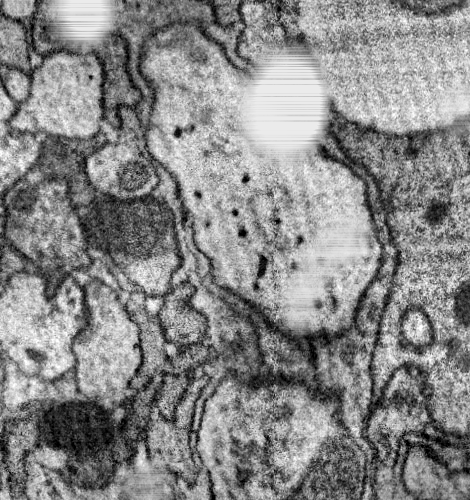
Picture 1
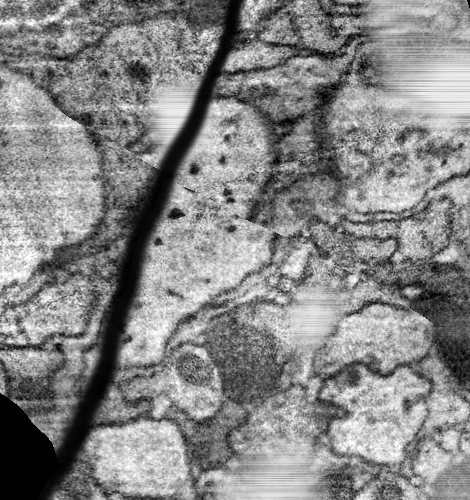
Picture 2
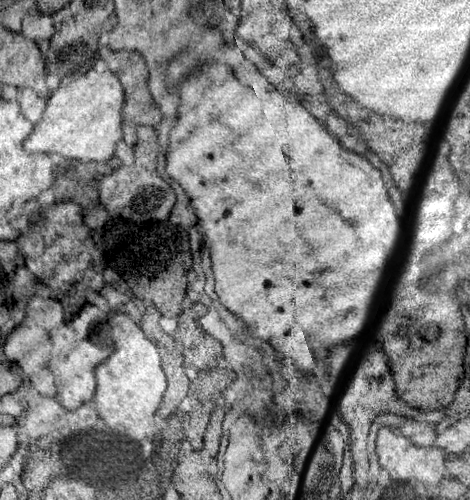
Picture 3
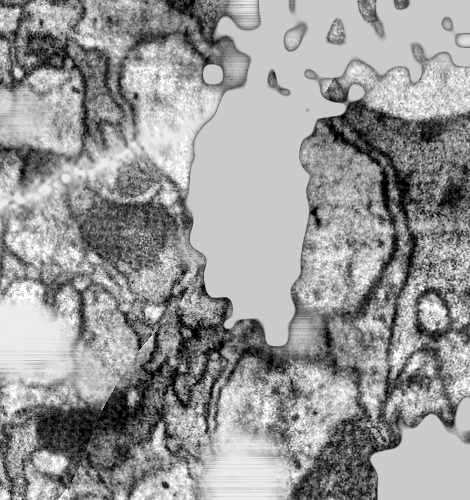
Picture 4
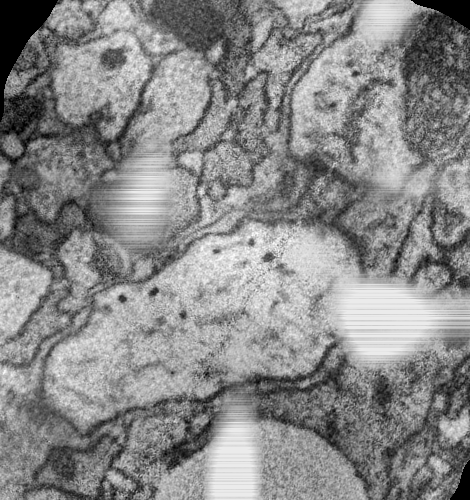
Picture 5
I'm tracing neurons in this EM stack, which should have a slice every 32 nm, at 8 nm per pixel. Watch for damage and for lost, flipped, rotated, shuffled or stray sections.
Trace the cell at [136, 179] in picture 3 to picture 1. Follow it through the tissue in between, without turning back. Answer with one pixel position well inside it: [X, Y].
[119, 171]

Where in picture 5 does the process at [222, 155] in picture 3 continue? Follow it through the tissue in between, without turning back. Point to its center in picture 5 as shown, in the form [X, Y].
[270, 300]

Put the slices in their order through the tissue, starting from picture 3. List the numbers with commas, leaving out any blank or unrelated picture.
3, 2, 1, 4, 5

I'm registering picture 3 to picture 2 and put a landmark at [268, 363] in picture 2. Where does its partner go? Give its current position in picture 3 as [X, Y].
[131, 267]

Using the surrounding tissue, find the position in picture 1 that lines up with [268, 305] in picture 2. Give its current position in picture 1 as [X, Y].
[171, 266]

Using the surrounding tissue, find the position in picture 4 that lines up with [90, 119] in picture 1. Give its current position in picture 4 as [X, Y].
[74, 135]

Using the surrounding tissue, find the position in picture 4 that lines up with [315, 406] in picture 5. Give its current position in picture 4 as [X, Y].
[402, 145]

